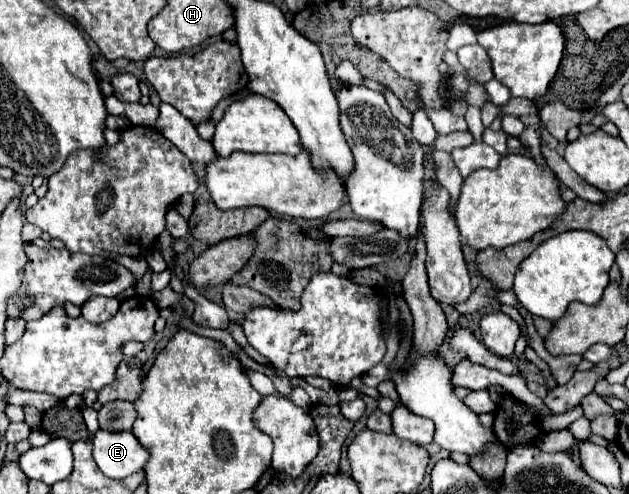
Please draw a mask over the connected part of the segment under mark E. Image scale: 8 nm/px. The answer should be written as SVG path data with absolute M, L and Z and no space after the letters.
M100 428L90 440L94 446L94 462L108 478L126 478L142 470L148 460L148 452L132 432L108 432Z

